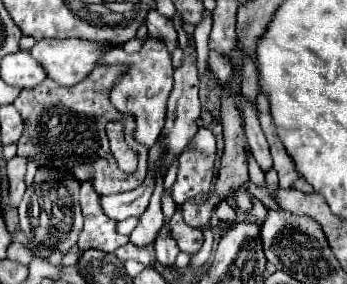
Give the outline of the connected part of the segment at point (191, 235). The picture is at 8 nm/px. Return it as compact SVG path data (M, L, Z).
M177 206L176 214L169 220L169 232L171 232L171 238L175 238L177 246L187 254L195 254L203 244L201 230L185 224L181 215L181 206Z

